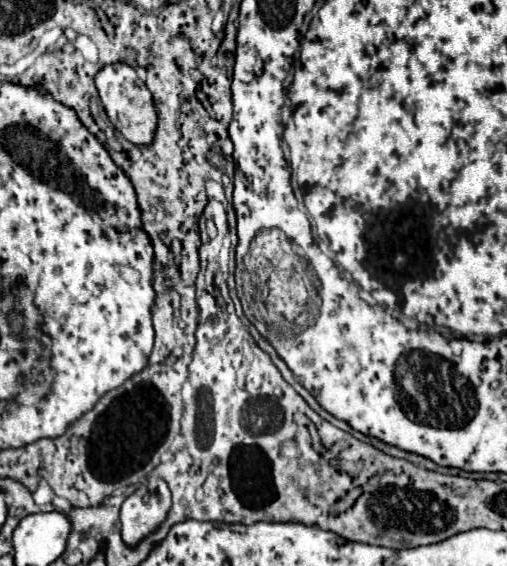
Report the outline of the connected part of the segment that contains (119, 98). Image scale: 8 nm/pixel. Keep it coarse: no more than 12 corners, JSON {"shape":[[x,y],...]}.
{"shape":[[105,66],[97,90],[129,142],[151,146],[157,108],[131,66]]}

